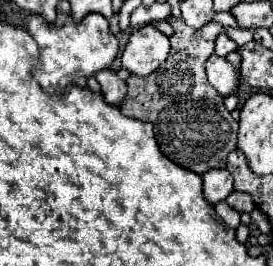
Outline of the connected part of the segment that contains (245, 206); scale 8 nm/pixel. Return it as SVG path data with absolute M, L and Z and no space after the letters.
M231 192L231 196L229 196L225 202L227 202L233 210L237 210L239 214L241 214L241 212L251 212L251 210L255 208L251 196L247 196L247 194L243 194L243 192Z

